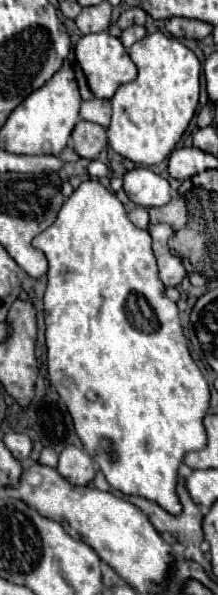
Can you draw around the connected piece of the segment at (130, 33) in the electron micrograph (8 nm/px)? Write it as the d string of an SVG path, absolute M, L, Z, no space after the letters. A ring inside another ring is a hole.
M129 26L129 28L123 30L123 34L121 34L121 42L123 42L125 48L131 48L137 40L145 38L145 34L147 34L147 28L145 28L145 26Z

